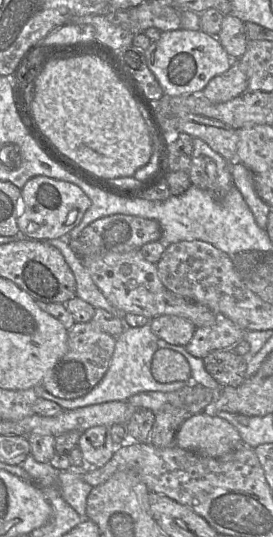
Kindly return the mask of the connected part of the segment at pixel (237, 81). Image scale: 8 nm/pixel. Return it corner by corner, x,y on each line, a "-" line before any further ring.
232,60
231,67
223,74
215,76
203,89
203,95
213,103
224,103
247,91
247,76
240,68
239,60

